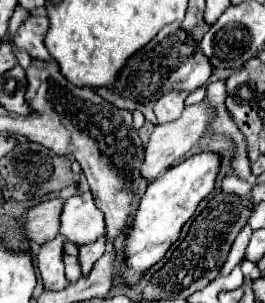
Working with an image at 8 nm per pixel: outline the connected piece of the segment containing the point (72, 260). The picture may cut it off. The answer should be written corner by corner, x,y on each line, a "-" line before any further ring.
66,242
66,246
64,246
64,268
66,268
66,278
70,282
76,282
80,278
80,274
78,274
78,250
76,250
76,246
70,246
70,242

